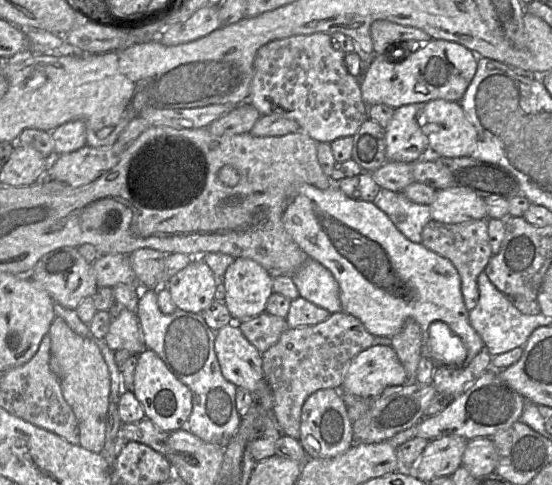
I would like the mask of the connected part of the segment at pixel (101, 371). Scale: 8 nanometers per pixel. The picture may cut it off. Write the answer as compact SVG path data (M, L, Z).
M55 317L50 325L48 334L50 336L50 368L55 373L55 375L58 377L60 381L60 387L62 391L62 395L65 399L65 401L68 403L68 405L72 408L79 428L79 445L89 451L96 452L96 453L102 453L104 443L105 443L105 433L106 433L106 416L107 411L109 407L109 401L110 401L110 376L108 372L107 364L101 354L101 350L96 343L95 340L102 340L102 339L95 339L93 337L83 337L76 332L74 332L67 323L60 317Z

